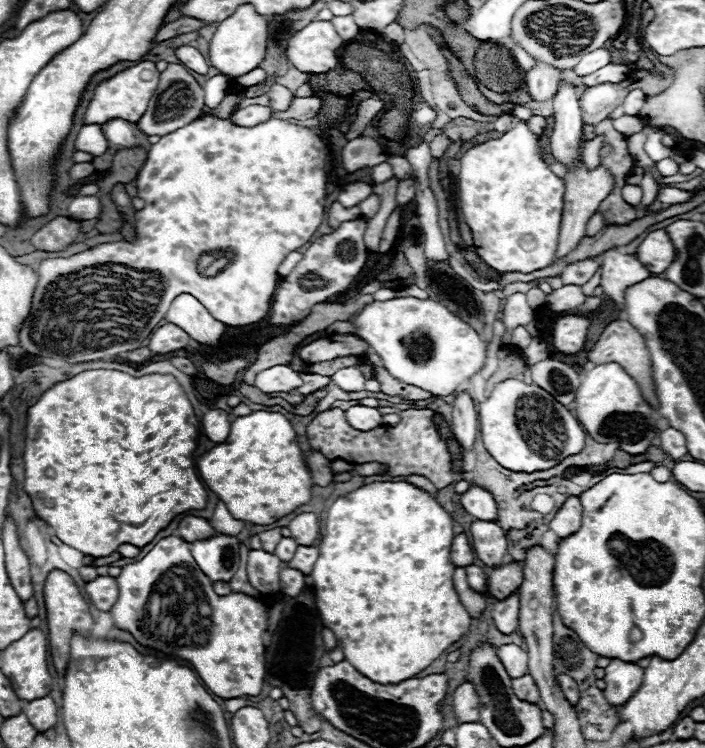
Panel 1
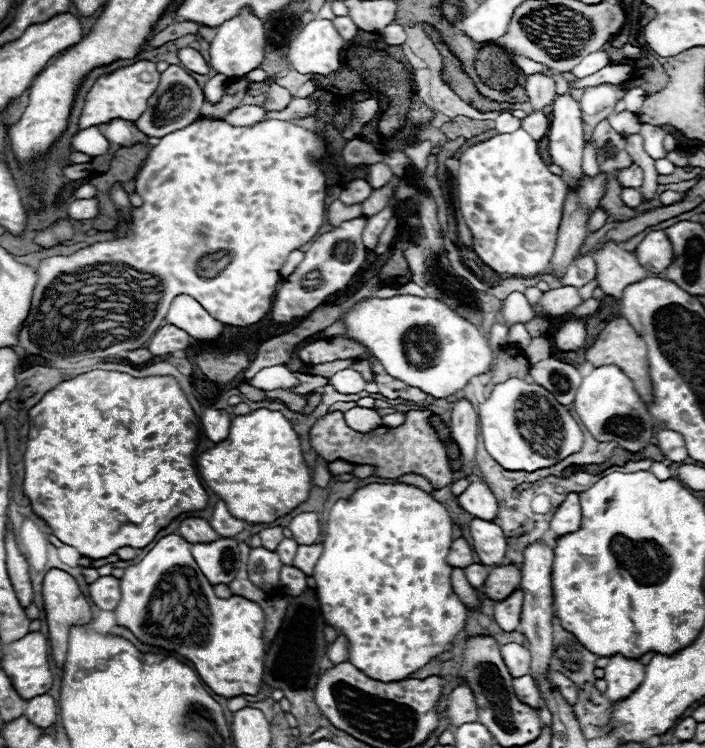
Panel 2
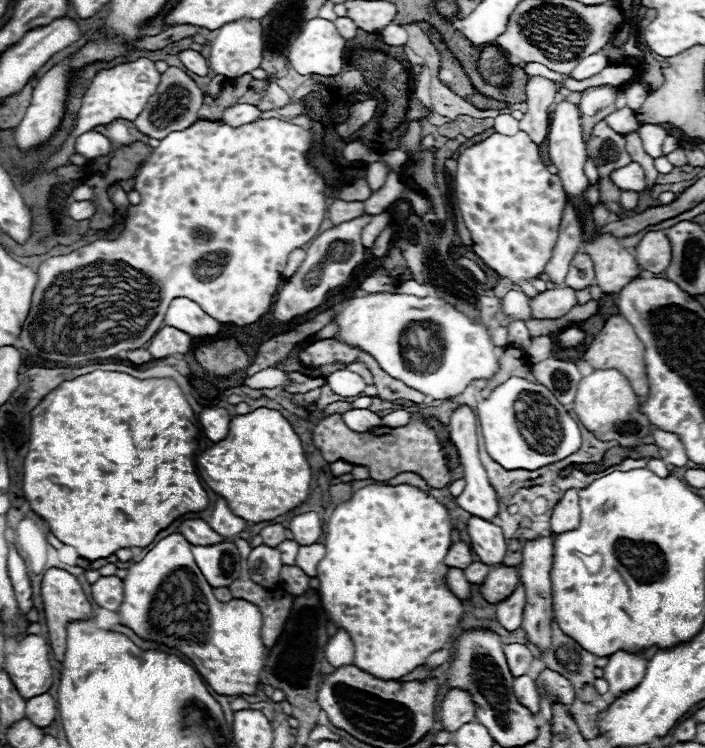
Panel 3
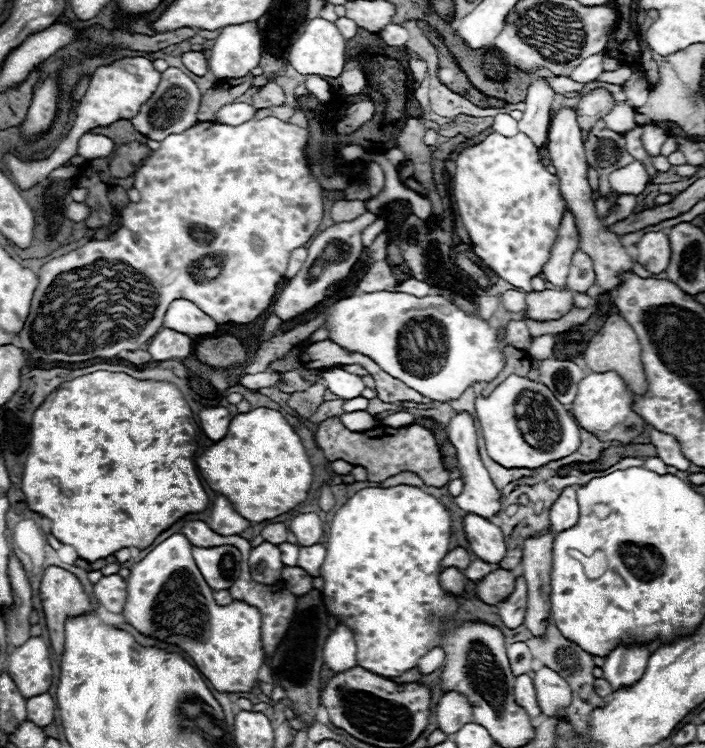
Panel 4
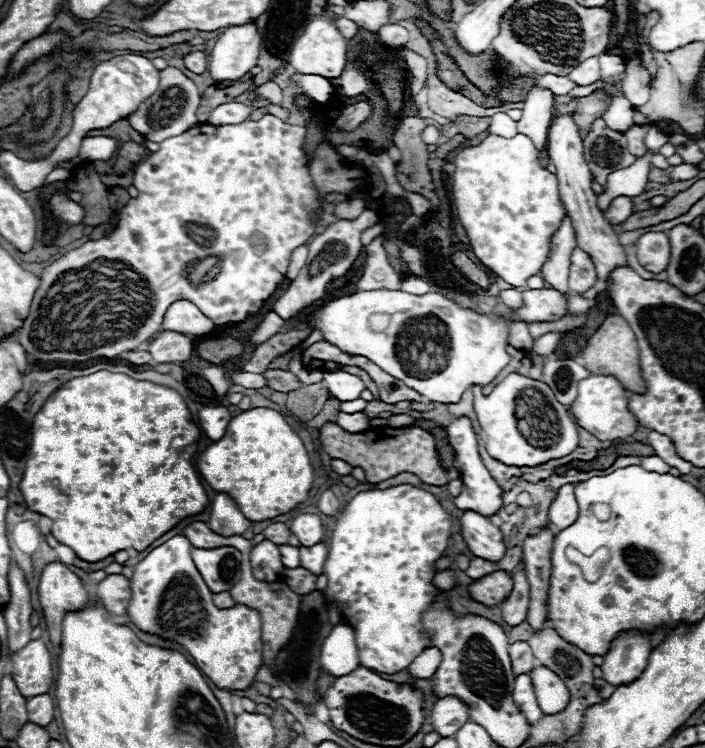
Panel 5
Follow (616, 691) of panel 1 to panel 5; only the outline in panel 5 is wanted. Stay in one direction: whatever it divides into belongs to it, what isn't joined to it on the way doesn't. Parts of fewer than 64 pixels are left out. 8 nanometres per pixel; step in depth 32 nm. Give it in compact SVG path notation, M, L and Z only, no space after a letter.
M638 632L622 634L612 642L608 654L604 656L602 678L614 688L630 684L644 672L648 656L650 656L648 636Z

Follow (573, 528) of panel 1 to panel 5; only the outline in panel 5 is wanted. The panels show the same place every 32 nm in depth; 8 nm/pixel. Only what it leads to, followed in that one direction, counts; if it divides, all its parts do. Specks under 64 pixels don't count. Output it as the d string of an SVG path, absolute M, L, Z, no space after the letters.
M566 484L558 490L556 500L550 504L550 524L552 528L564 530L578 520L578 502L574 494L574 484Z

